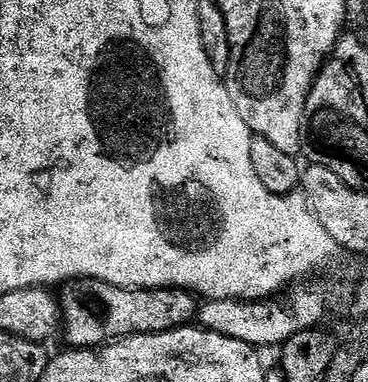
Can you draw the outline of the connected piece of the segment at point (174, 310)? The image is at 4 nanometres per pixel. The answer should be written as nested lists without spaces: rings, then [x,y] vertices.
[[[83,278],[64,283],[60,287],[59,305],[63,334],[73,348],[100,348],[119,342],[133,334],[171,332],[190,325],[199,309],[197,295],[187,290],[128,290]]]

